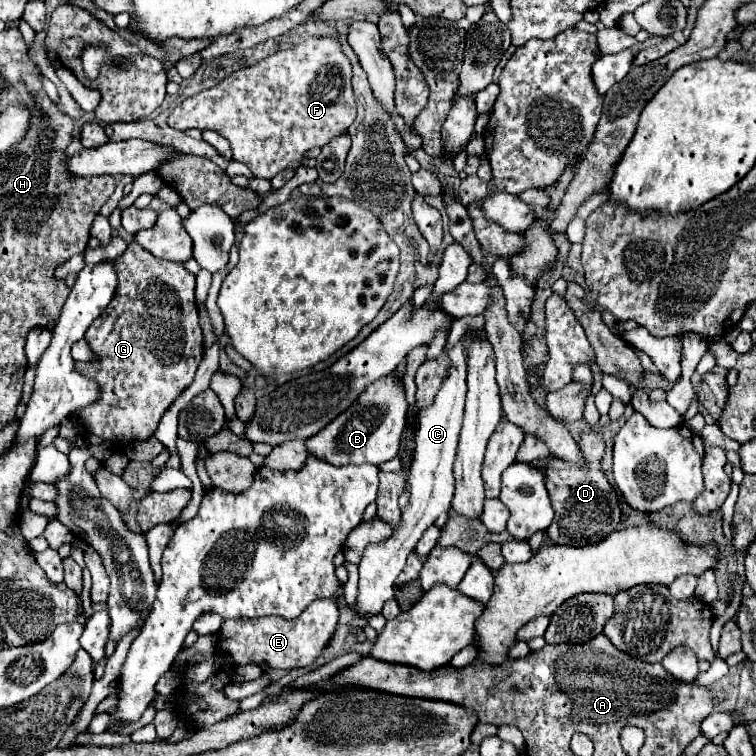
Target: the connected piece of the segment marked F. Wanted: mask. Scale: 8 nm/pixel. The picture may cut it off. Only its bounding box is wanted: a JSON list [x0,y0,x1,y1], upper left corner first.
[168,38,356,180]

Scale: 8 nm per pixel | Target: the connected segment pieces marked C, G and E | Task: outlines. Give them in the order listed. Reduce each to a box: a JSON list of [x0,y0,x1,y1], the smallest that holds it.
[[352,344,466,618],[74,242,202,440],[216,600,338,670]]

